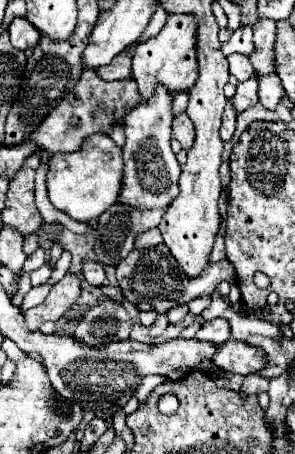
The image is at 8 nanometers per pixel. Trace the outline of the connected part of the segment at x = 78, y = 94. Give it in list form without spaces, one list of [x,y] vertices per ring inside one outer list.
[[[84,70],[82,78],[74,86],[74,92],[68,94],[66,102],[60,102],[48,118],[38,126],[38,132],[32,134],[32,142],[38,142],[48,152],[76,152],[82,148],[84,140],[92,134],[108,134],[112,126],[124,124],[124,114],[128,108],[138,106],[140,94],[132,78],[118,82],[104,82],[94,70]]]

